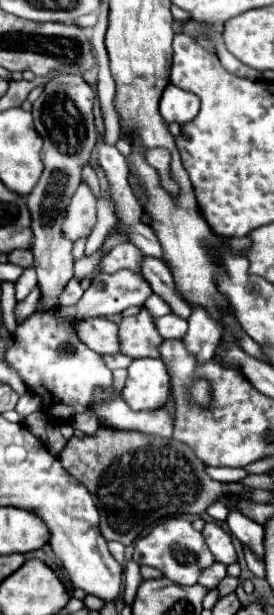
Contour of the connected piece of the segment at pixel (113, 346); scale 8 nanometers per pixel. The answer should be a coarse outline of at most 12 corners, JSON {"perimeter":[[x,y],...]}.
{"perimeter":[[105,317],[77,323],[79,339],[101,355],[119,353],[117,323]]}

